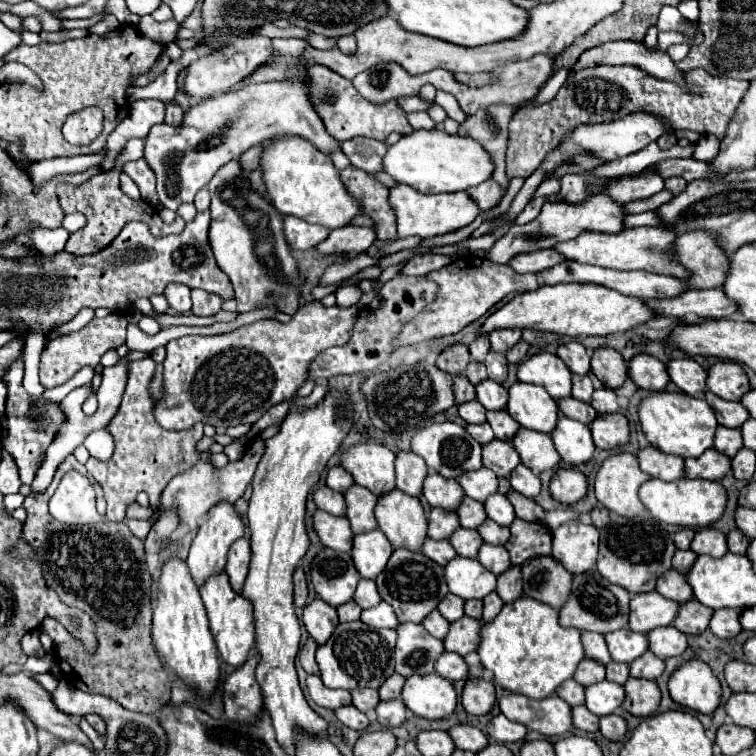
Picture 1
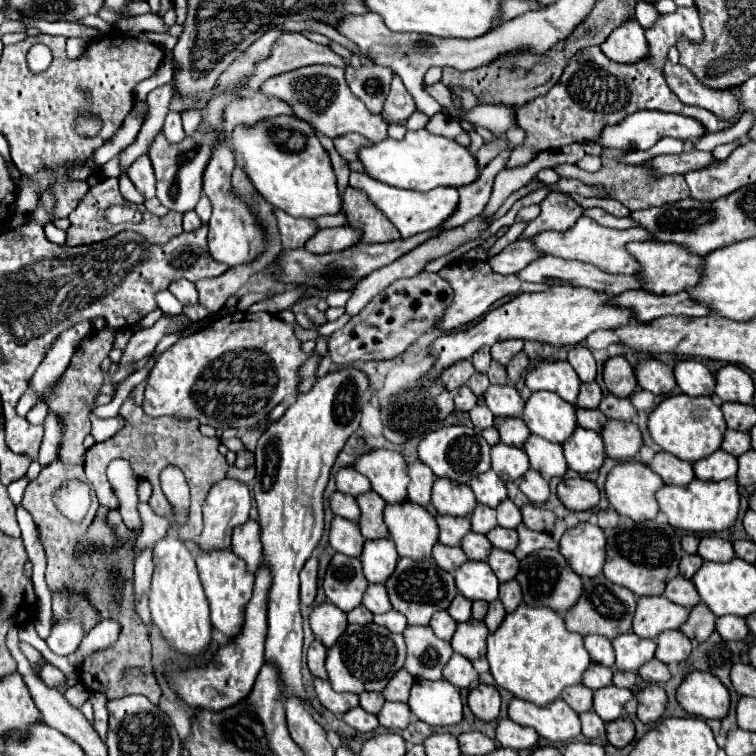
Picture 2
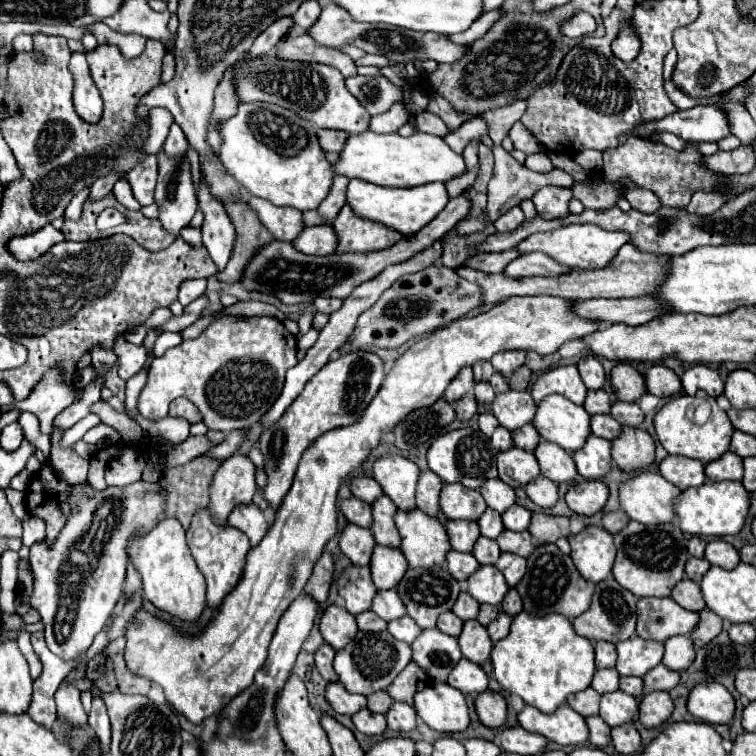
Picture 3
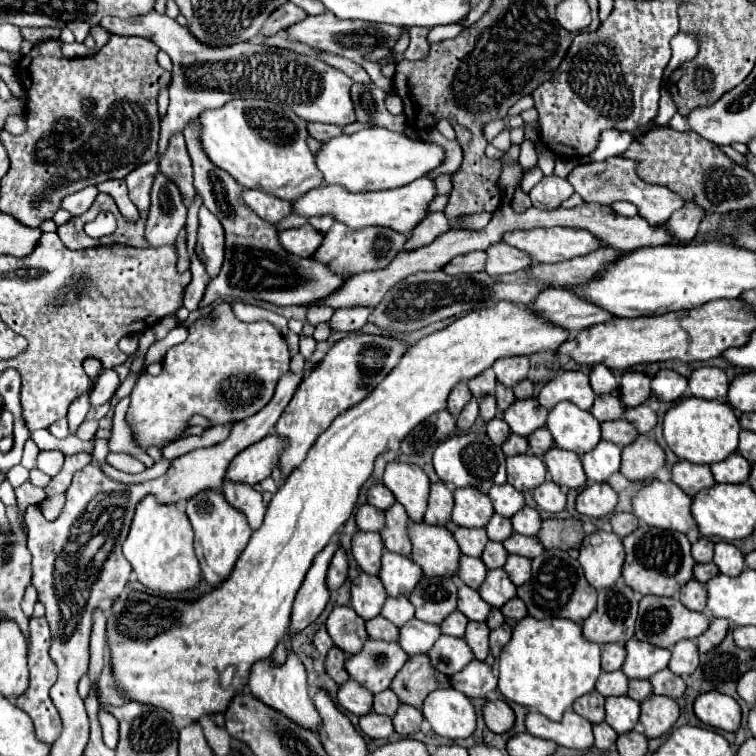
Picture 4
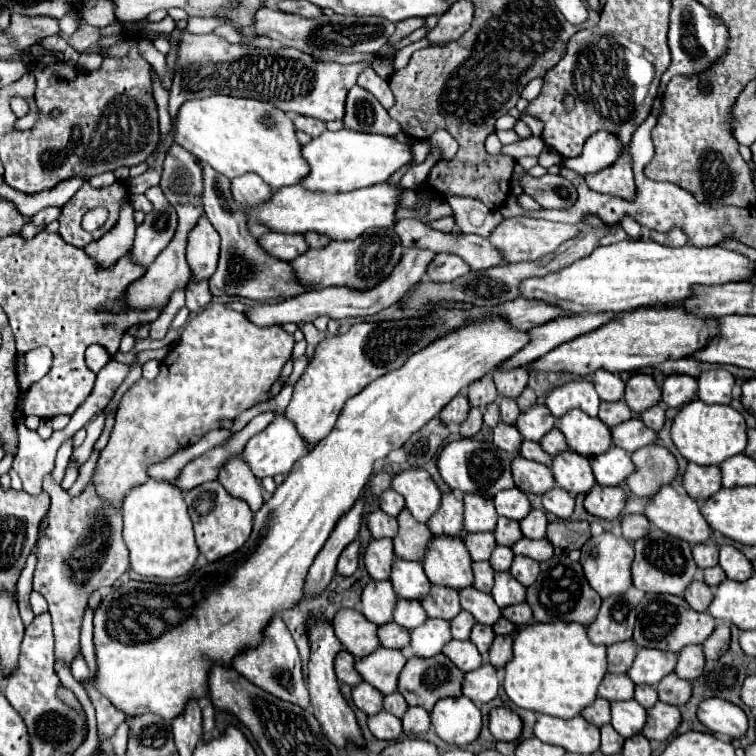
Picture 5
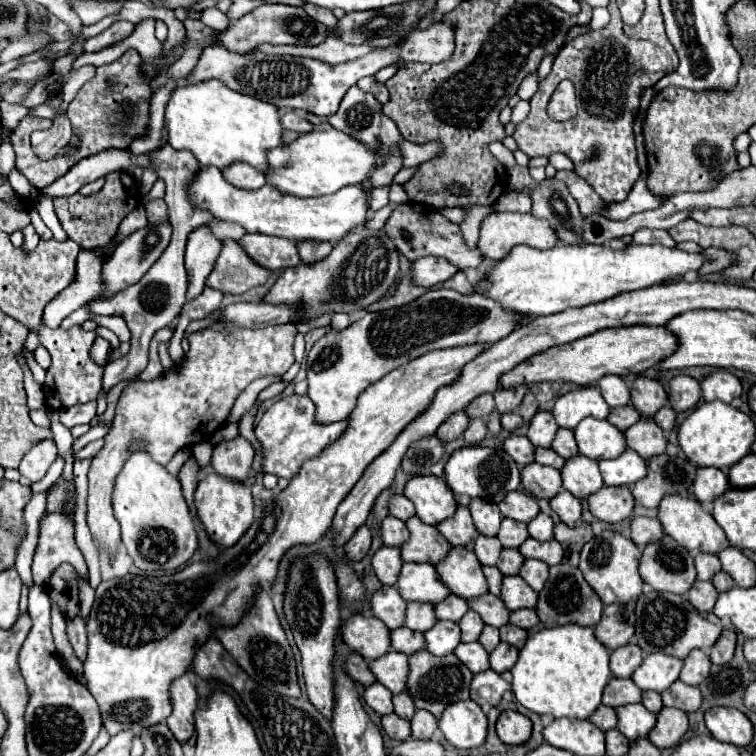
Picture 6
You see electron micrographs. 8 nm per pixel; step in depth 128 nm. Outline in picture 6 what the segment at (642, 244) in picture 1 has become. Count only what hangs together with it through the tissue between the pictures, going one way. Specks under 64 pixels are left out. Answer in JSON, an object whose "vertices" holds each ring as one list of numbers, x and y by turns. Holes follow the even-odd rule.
{"vertices":[[494,212,482,222,478,248,482,250,482,254,486,258,490,258,494,262,502,260,518,244,526,244,526,246,532,246,532,248,538,248,538,250,548,250,548,248,554,248,558,244,558,240,556,240,556,232,552,232,552,226,546,220,540,220,540,218,532,216,532,214]]}

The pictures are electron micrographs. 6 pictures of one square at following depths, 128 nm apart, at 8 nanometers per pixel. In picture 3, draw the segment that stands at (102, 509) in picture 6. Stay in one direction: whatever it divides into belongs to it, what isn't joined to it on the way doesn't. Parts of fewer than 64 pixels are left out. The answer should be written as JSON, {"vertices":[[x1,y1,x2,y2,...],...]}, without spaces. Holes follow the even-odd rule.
{"vertices":[[226,316,222,320,214,320,198,338,184,340,184,344,166,350,164,356,152,362,148,382,138,398,138,412,144,418,160,420,168,416,168,406,174,398,186,396,202,412,204,424,210,430,230,434,256,424,264,412,272,408,276,396,282,392,286,370,296,362,296,338,284,328,282,320,272,316]]}

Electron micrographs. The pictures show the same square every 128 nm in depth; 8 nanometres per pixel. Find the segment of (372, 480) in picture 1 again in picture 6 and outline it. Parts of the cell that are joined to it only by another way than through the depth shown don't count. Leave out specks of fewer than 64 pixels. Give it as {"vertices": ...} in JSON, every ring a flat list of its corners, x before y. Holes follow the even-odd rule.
{"vertices":[[412,476,404,486,404,496,414,504,416,516,424,524,436,526,456,510,452,490,438,476]]}

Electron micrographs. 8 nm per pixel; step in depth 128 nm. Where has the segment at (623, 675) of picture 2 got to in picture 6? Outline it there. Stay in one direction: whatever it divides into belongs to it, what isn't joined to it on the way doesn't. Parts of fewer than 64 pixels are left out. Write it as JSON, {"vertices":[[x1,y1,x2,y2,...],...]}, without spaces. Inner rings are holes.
{"vertices":[[642,692,642,704,650,710,650,712,660,712,660,708,662,708,662,698,660,698,660,694,656,694,656,692]]}

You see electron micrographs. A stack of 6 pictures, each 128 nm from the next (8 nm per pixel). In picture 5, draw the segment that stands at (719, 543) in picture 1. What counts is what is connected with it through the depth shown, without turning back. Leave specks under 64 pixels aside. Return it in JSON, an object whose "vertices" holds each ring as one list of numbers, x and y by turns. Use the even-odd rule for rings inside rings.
{"vertices":[[722,546,720,548,720,562,718,564,722,566,722,570,726,572,726,576,730,580,744,582,754,574,750,560,746,560,746,556,740,550,736,550,734,546]]}

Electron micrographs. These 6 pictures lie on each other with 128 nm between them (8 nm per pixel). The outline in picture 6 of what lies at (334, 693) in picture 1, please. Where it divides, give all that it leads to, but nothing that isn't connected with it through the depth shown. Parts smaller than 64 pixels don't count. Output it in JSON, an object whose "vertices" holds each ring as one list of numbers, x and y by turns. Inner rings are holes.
{"vertices":[[374,682,370,684,366,690,364,690,364,702,380,716,384,714,392,714,394,708,392,708,392,692,384,690,382,684]]}

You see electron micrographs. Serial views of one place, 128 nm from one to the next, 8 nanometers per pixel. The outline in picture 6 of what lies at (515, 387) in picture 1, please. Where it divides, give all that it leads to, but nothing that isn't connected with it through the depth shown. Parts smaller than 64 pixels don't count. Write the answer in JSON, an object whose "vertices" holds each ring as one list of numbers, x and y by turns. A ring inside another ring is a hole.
{"vertices":[[584,418,574,428,576,444,580,454,592,460,606,460,620,456,626,450,626,440,618,428,608,424,608,420]]}

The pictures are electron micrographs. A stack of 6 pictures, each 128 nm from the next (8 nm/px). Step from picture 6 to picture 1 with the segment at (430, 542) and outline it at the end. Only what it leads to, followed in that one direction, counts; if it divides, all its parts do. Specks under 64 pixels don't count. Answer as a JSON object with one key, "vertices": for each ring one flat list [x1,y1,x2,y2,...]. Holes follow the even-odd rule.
{"vertices":[[354,484,344,494,344,500,346,500,344,516,350,520,350,528,354,534,364,534,378,526,376,518,374,518,374,506,378,502,378,496,374,496,366,488]]}

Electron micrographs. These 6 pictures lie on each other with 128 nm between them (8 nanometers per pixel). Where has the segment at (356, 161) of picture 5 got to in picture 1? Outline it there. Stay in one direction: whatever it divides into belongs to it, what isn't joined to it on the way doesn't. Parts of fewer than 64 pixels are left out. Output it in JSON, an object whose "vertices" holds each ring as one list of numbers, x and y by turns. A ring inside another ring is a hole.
{"vertices":[[416,130,410,136,402,136,384,156,384,172,396,182,408,184,424,194,460,192,482,184,492,178,494,162,482,144,470,136,450,136,444,130]]}

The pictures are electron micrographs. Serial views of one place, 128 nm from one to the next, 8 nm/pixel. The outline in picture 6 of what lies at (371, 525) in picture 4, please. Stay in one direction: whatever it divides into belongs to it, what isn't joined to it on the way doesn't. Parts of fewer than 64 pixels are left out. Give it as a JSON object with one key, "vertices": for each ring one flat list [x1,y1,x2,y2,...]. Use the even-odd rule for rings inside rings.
{"vertices":[[386,516,382,520,382,542,386,546,402,546,408,540,406,524,394,516]]}

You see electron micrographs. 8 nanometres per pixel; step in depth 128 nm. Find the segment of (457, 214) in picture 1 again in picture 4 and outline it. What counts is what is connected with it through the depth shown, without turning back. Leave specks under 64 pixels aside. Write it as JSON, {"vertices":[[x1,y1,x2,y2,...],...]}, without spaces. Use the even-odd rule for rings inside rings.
{"vertices":[[420,178,420,180,414,180,412,184,402,186,402,188,376,190,376,192,348,192,348,190,340,188,338,184,332,184,332,186,326,184,326,186,320,186,312,192,304,194,292,206,294,206,294,214,306,216,306,218,332,214,338,222,342,222,354,230,368,228,368,226,382,226,382,228,390,228,390,230,408,234,426,218,428,206,434,198,436,198,434,180]]}

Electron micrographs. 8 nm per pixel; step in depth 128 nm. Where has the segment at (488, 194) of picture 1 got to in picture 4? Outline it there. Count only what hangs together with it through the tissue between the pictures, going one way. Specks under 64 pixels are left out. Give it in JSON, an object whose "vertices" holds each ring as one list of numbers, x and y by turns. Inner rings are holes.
{"vertices":[[196,120,188,122,182,134,186,138,186,146,194,166,194,186,200,192,204,206,220,218,226,230,226,260,220,274,210,280,200,308,210,306,222,296,232,296,236,300,258,298,276,306,306,306,324,296,330,296,336,288,340,288,340,284,344,284,344,280,340,280,340,276,332,276,332,272,328,272,324,264,314,262,312,258,294,256,282,248,278,240,278,230,258,218,244,204,244,188,236,184,236,180,232,180,232,176,228,176,224,170,208,162,204,148,200,148,200,124,196,124],[430,212,422,220,422,224,418,224,414,228,414,232,410,234,410,238,404,244,404,250,410,252,410,250,416,250,416,248,428,246,428,244,432,244,444,232,448,232,448,222,446,222,444,212]]}

